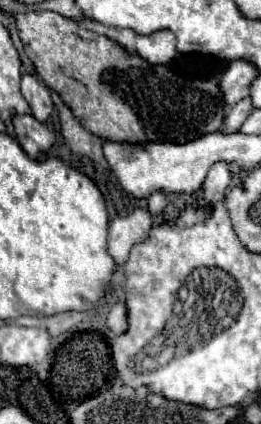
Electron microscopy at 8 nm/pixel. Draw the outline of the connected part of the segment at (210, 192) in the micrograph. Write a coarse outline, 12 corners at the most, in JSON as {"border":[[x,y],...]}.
{"border":[[216,163],[204,181],[204,201],[220,203],[230,185],[226,163]]}

